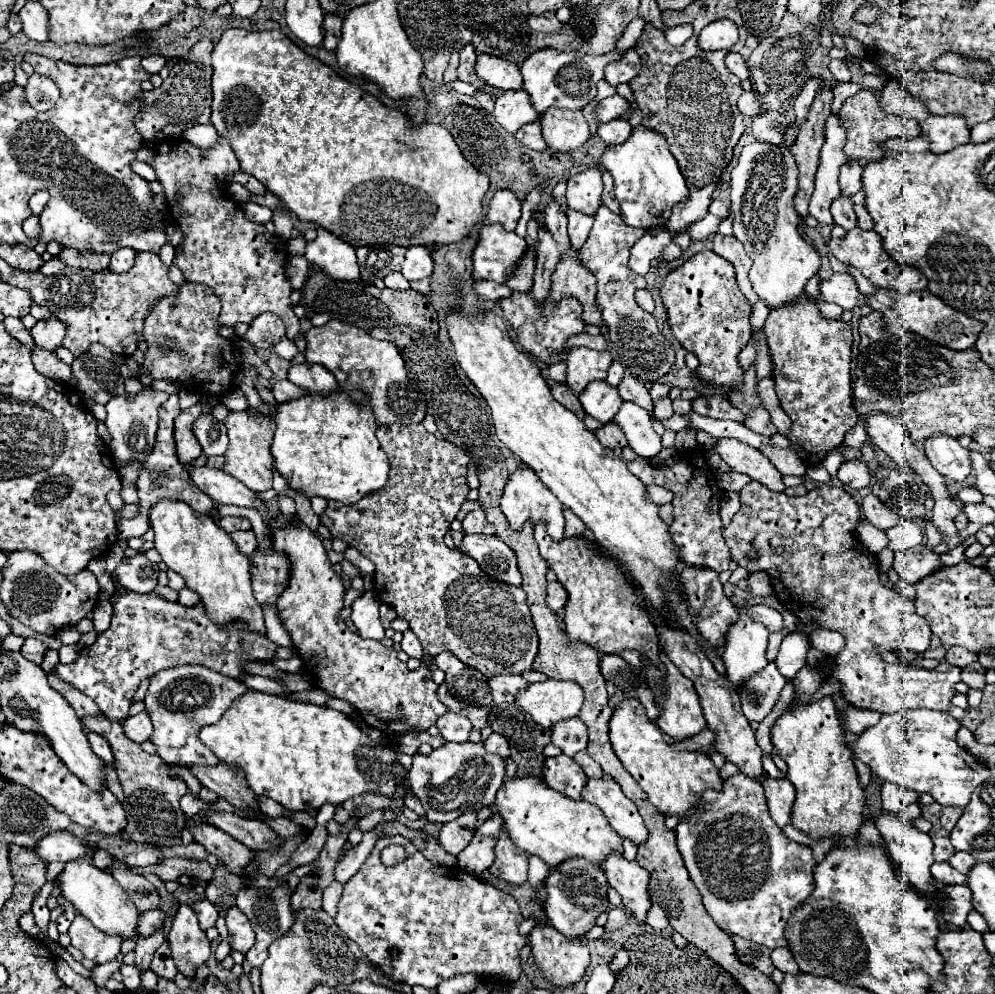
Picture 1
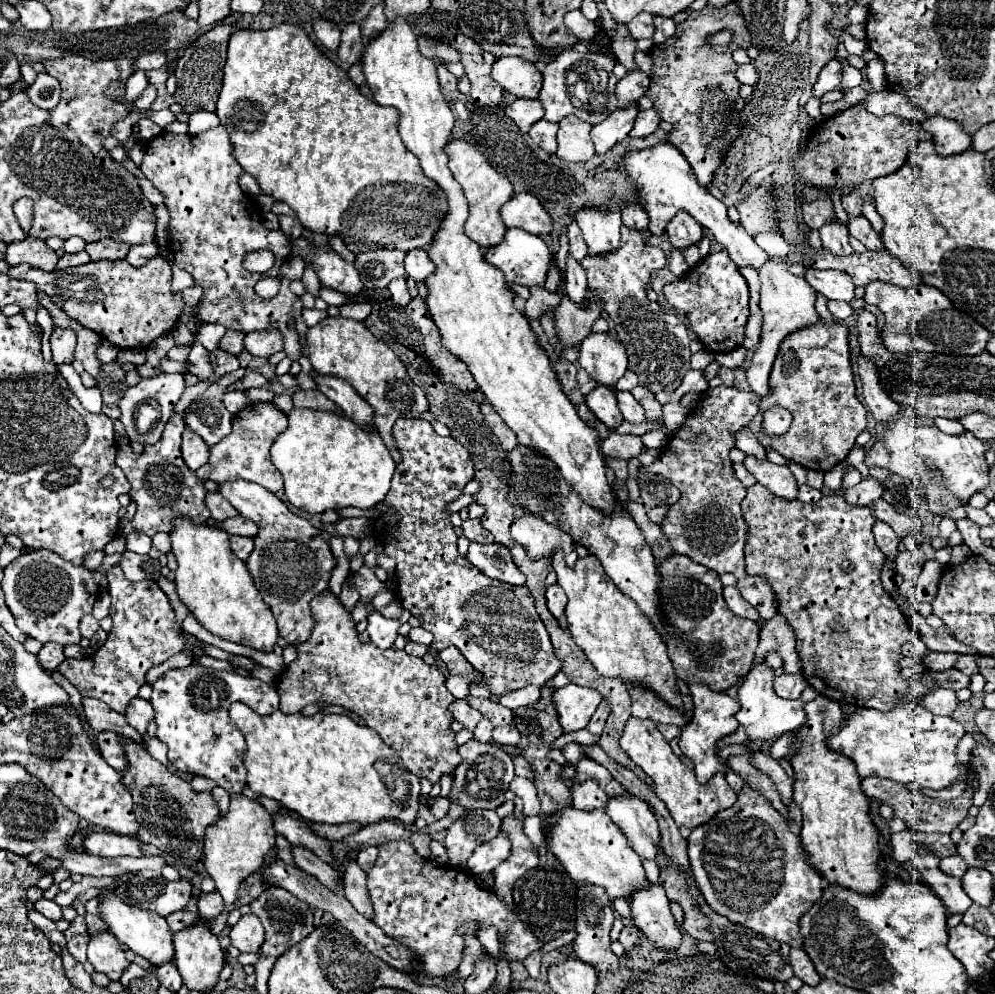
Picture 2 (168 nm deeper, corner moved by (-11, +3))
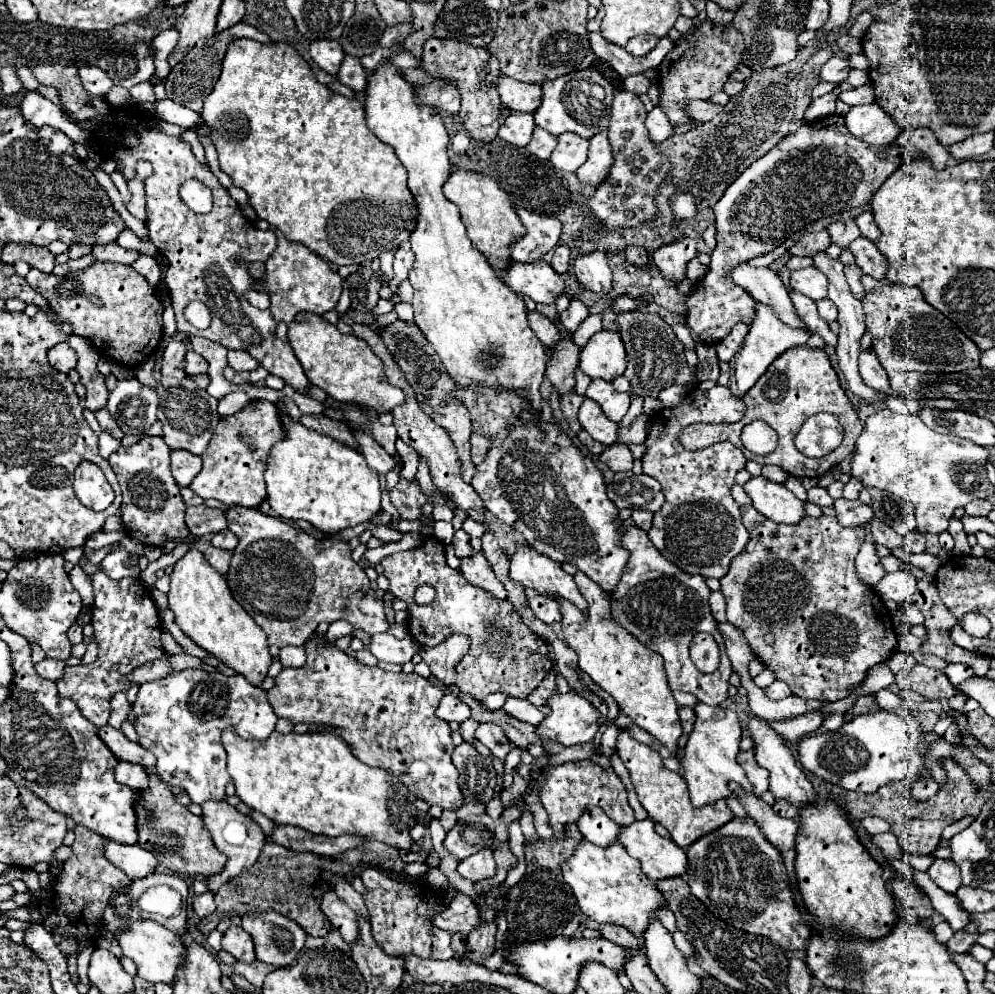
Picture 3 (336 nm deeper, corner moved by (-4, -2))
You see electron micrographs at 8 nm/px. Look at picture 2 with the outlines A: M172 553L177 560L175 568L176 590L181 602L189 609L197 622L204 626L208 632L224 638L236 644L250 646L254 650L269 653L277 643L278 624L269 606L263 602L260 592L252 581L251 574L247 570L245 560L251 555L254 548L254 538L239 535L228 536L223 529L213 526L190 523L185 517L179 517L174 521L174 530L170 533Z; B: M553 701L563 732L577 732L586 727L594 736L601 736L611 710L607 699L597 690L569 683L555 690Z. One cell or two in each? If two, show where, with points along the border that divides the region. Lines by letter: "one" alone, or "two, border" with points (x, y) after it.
A: two, border (230, 537), (228, 542), (231, 552), (244, 562)
B: two, border (604, 699), (598, 704), (586, 726)

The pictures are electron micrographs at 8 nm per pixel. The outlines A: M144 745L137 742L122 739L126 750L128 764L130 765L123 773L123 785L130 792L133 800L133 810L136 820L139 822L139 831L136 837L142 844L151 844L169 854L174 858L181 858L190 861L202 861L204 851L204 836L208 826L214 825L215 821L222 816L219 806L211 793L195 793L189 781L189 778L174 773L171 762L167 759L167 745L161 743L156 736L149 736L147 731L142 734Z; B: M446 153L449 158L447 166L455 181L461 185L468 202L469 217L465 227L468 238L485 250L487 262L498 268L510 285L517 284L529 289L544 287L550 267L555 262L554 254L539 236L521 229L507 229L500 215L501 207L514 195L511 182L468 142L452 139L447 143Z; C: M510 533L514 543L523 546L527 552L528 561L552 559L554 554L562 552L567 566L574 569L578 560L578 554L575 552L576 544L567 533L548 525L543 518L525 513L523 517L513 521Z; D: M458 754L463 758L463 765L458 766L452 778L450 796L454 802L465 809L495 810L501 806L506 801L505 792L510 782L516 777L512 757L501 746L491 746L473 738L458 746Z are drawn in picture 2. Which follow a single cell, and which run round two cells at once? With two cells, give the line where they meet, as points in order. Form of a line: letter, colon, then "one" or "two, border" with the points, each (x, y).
A: two, border (145, 744), (146, 751), (152, 757), (171, 769)
B: two, border (507, 229), (498, 243), (491, 245), (485, 250)
C: one
D: one

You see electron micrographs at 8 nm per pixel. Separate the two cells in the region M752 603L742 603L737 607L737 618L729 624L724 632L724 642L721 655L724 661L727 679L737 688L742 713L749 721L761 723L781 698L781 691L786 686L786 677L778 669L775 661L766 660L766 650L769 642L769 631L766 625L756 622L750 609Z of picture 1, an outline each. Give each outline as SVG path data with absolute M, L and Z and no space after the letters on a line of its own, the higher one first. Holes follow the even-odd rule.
M742 603L737 607L737 618L729 624L724 632L724 642L721 655L724 661L727 679L732 682L734 688L739 687L745 679L751 677L754 672L760 671L767 665L766 650L769 642L769 631L766 625L756 622L750 609L754 606L752 603Z
M773 660L737 687L742 713L748 722L761 723L772 712L786 683L786 677L783 677Z

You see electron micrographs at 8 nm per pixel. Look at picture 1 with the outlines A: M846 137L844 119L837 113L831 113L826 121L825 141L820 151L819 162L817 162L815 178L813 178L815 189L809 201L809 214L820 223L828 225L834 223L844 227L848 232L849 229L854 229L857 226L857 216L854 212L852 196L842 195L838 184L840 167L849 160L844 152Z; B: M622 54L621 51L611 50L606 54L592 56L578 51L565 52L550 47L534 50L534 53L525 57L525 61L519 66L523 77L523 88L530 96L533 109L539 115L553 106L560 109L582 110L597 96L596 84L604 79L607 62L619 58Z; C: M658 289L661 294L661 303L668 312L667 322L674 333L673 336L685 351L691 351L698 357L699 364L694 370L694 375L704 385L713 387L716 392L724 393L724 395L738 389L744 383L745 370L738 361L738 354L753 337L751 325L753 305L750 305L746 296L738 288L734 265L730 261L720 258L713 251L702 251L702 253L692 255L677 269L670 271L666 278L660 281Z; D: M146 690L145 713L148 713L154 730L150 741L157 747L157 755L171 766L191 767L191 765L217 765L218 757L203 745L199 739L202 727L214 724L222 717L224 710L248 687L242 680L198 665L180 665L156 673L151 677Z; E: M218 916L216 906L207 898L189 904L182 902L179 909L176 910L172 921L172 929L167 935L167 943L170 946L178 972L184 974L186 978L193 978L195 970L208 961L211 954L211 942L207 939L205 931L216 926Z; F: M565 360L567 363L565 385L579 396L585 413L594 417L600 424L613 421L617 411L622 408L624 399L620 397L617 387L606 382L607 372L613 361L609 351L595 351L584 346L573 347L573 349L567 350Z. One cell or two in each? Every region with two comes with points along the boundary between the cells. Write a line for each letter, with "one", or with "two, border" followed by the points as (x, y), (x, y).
A: two, border (841, 194), (829, 206), (833, 222)
B: one
C: one
D: one
E: two, border (192, 903), (191, 908), (197, 917), (199, 927), (204, 932)
F: two, border (605, 380), (592, 380), (579, 395)

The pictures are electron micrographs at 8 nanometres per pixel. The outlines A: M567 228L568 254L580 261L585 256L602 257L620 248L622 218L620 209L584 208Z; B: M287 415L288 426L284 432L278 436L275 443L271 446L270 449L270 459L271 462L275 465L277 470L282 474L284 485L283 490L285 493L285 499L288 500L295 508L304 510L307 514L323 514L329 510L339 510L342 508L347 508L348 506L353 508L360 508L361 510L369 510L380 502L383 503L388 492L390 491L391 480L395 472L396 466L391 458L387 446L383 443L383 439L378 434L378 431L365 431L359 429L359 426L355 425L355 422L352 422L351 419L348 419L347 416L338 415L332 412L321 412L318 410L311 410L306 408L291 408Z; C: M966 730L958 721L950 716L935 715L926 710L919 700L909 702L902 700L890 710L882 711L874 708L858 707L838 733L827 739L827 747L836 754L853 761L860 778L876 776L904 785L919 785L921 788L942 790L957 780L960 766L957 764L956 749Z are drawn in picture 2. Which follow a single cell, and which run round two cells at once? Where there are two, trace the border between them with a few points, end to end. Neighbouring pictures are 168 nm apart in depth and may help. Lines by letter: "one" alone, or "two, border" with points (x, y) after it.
A: two, border (576, 220), (583, 238), (588, 255)
B: one
C: one

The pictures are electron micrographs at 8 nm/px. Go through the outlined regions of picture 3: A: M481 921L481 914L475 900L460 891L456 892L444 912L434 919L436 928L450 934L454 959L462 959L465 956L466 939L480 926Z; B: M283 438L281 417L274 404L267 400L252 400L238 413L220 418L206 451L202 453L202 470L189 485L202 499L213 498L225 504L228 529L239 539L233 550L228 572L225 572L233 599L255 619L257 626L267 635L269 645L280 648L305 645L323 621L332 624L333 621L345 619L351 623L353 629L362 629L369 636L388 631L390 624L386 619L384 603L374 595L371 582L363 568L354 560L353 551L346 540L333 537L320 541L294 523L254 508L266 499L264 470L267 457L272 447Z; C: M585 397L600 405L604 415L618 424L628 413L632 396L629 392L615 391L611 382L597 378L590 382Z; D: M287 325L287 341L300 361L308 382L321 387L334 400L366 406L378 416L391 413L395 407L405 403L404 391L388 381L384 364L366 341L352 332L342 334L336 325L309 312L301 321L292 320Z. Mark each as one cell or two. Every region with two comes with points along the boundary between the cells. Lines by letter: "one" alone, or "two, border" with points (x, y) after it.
A: one
B: two, border (253, 507), (232, 505), (226, 508)
C: one
D: one

